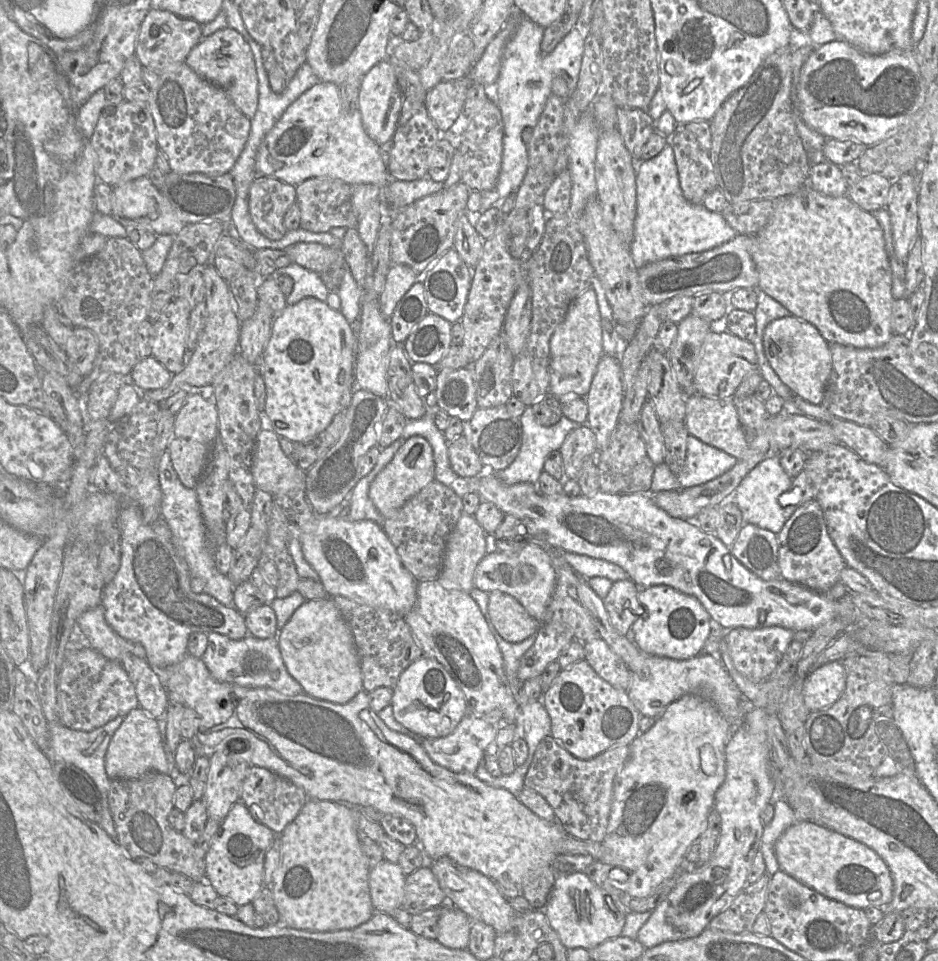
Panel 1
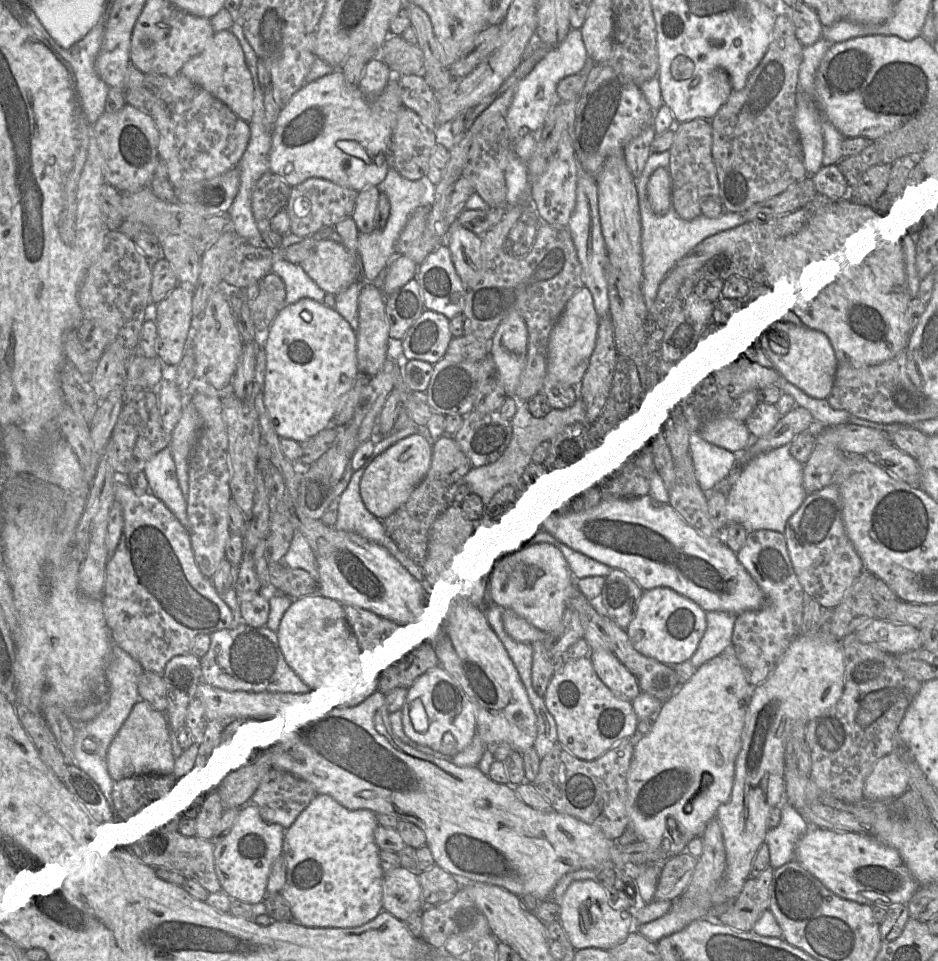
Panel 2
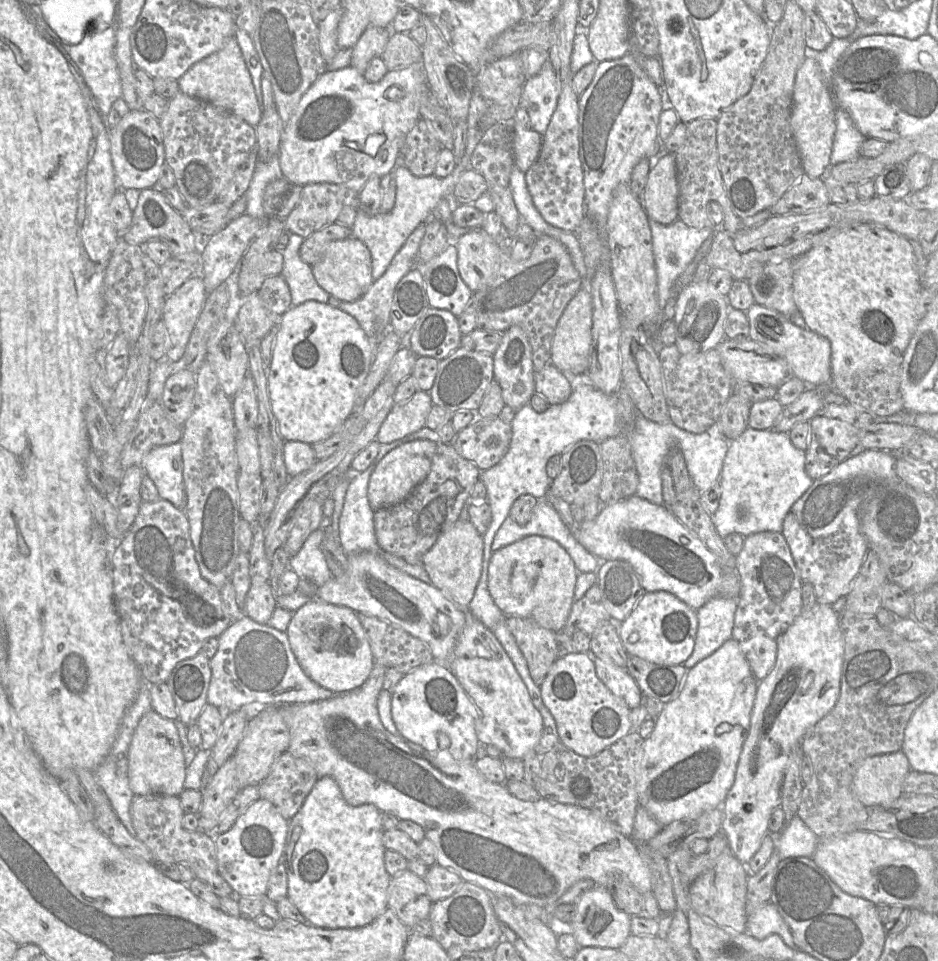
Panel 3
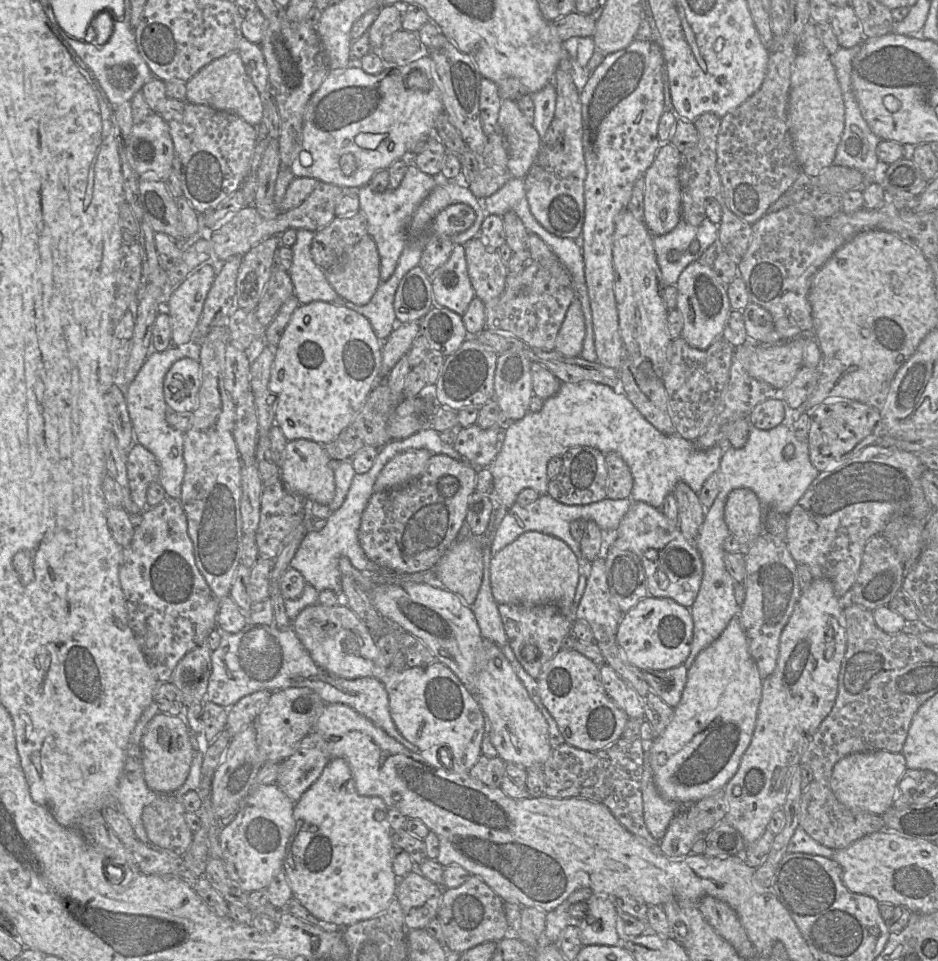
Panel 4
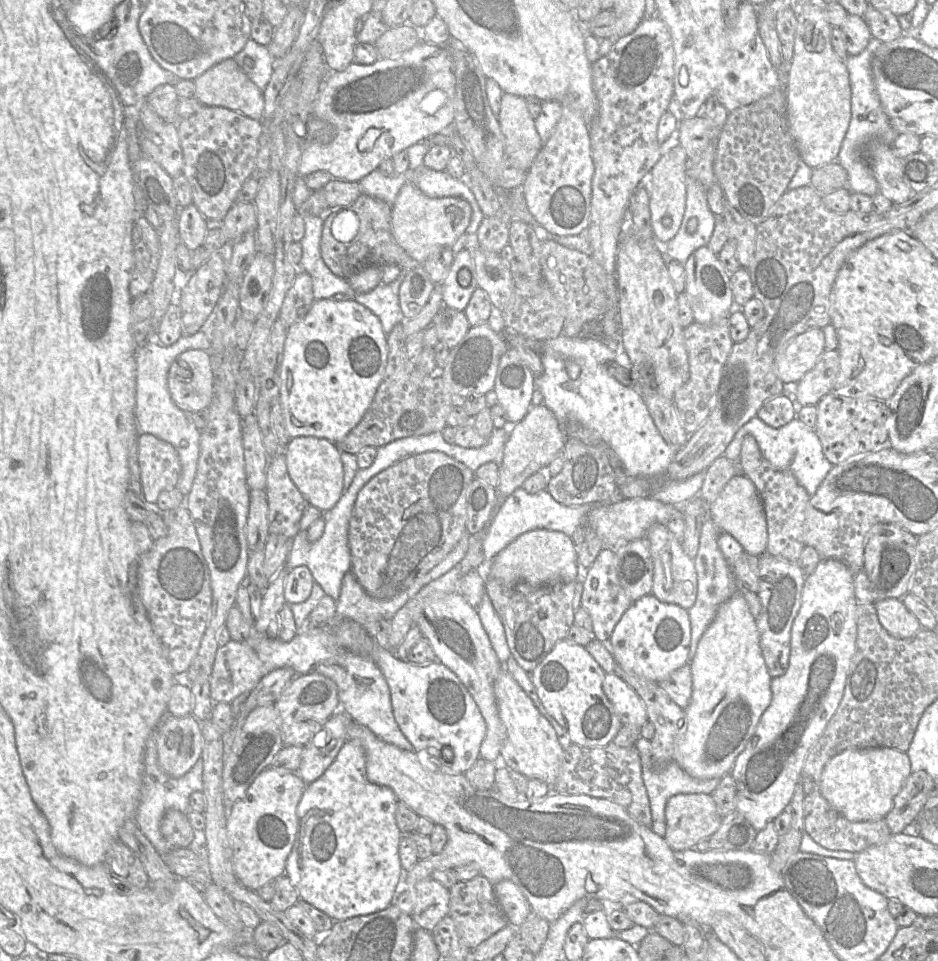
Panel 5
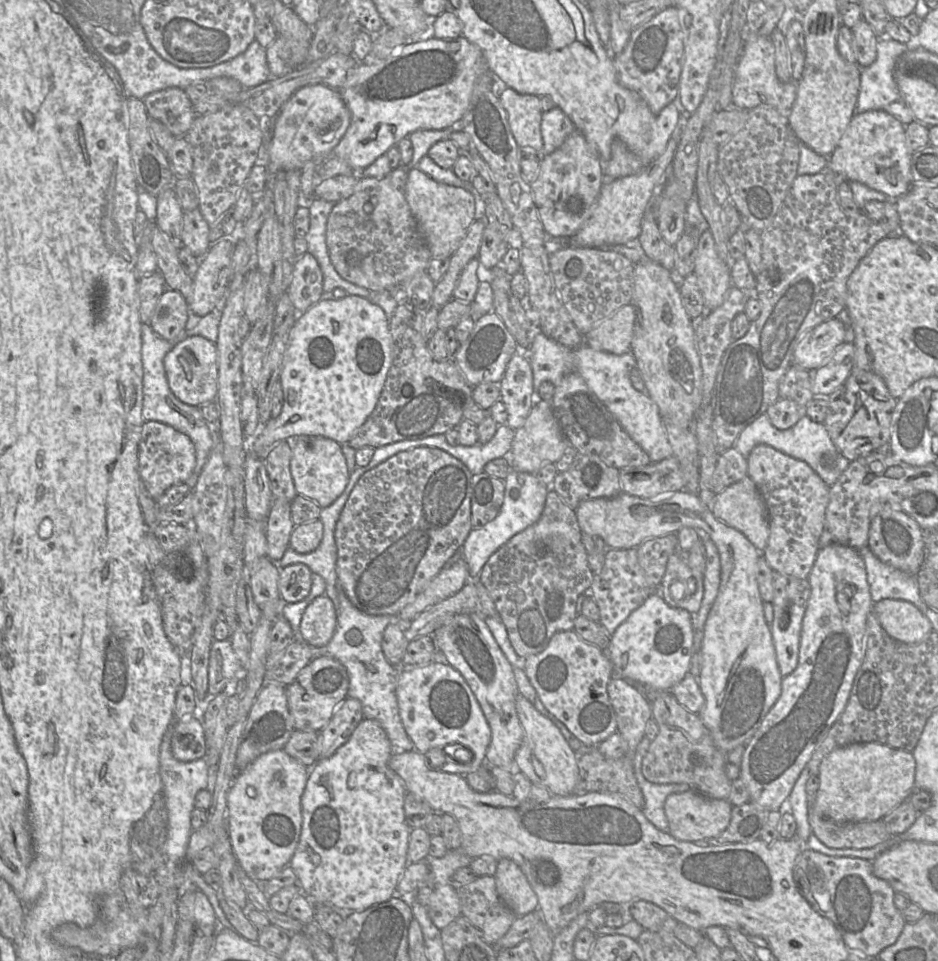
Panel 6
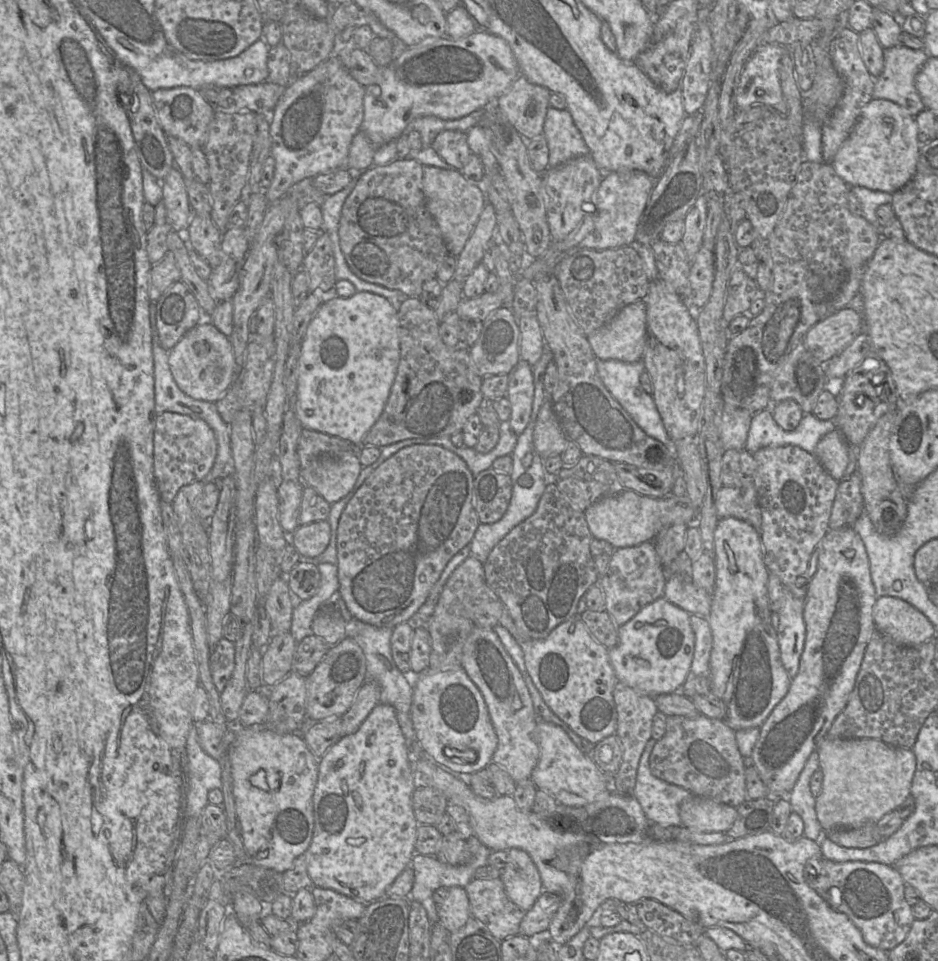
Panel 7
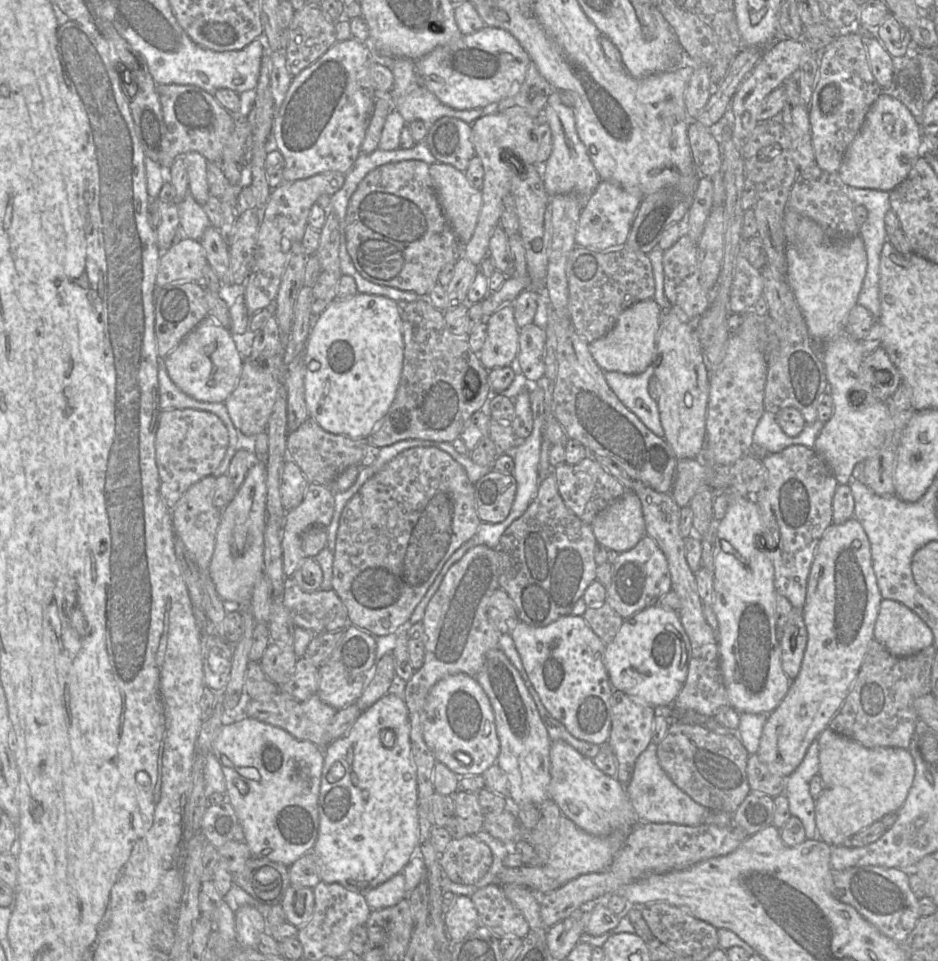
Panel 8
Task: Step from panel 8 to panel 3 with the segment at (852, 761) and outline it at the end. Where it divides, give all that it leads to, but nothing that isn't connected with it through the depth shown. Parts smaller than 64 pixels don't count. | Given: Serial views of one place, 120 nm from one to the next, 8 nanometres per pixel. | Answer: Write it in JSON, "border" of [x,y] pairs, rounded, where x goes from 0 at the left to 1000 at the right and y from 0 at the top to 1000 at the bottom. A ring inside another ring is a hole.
{"border":[[[961,780],[924,788],[913,797],[908,823],[922,840],[947,838],[962,826],[962,817],[970,800],[968,790]]]}

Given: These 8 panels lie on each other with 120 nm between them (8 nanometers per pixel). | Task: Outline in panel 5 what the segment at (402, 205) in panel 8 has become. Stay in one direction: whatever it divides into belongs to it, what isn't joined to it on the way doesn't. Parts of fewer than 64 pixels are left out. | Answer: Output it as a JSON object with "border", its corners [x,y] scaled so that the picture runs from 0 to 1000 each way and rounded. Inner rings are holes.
{"border":[[[385,201],[369,215],[350,219],[344,225],[341,263],[346,276],[359,288],[371,290],[376,284],[396,275],[421,275],[437,281],[447,275],[422,252],[417,240],[418,213]]]}

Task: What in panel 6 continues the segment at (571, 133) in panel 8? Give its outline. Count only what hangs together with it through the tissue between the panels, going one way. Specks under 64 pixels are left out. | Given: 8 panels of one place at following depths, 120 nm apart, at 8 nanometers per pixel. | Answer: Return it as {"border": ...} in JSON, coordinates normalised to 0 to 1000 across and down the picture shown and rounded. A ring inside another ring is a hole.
{"border":[[[595,110],[579,117],[576,129],[578,161],[587,160],[596,154],[613,134],[610,126]]]}

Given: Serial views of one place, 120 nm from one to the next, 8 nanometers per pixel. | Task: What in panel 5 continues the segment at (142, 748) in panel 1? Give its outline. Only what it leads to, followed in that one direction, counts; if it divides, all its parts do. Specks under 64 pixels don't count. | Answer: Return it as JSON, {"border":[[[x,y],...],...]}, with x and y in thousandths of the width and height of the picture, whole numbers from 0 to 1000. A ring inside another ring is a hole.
{"border":[[[177,741],[167,755],[166,770],[170,795],[183,810],[197,806],[214,789],[213,750],[205,743],[184,746]]]}

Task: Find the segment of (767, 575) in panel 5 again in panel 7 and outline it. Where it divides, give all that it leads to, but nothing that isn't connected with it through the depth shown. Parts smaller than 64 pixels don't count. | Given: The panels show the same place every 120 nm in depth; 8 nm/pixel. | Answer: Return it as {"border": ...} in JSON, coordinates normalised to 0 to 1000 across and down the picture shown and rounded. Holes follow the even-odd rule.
{"border":[[[836,611],[835,630],[829,637],[830,649],[827,655],[833,690],[842,707],[852,697],[853,684],[857,675],[859,652],[856,643],[858,622],[850,622]]]}

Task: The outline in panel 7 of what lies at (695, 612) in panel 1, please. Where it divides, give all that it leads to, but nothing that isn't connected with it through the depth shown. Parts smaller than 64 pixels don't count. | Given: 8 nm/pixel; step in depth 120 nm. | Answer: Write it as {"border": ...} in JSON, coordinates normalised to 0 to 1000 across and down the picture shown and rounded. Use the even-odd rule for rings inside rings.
{"border":[[[705,621],[660,651],[658,670],[648,681],[659,709],[695,725],[724,720],[740,677],[741,664],[735,643],[733,637]]]}

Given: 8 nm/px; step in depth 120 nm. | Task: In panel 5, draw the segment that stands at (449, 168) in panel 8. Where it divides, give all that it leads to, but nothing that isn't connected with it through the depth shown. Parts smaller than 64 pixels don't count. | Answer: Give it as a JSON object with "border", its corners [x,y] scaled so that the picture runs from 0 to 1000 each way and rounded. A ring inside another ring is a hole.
{"border":[[[440,189],[432,190],[418,212],[417,240],[431,261],[447,275],[471,258],[487,259],[503,225],[501,212],[490,205],[459,206]]]}

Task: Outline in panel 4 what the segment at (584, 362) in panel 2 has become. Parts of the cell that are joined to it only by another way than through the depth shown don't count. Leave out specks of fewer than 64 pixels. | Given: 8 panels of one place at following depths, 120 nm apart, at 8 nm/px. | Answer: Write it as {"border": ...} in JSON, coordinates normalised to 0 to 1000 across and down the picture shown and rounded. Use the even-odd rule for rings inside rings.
{"border":[[[613,309],[606,319],[596,341],[591,363],[601,370],[618,370],[624,347],[624,334],[619,315]]]}

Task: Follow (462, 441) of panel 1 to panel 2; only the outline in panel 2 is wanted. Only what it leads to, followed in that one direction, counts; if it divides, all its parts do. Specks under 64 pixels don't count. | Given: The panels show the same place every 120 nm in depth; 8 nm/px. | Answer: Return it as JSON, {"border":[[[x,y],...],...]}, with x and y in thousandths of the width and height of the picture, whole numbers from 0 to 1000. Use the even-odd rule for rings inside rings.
{"border":[[[474,454],[462,462],[458,489],[452,499],[438,514],[435,521],[408,542],[412,555],[416,558],[424,548],[439,549],[448,556],[455,556],[461,545],[483,524],[485,513],[495,503],[496,495],[504,487],[501,479],[488,464],[483,455]]]}

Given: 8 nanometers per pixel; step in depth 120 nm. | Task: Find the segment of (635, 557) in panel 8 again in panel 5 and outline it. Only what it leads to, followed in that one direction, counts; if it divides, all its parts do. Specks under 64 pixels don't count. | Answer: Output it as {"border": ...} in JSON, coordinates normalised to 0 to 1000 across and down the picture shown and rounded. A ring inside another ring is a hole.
{"border":[[[644,570],[639,575],[622,607],[619,633],[625,635],[631,644],[634,665],[648,670],[656,651],[675,626],[661,609],[658,598],[658,579],[656,573]]]}

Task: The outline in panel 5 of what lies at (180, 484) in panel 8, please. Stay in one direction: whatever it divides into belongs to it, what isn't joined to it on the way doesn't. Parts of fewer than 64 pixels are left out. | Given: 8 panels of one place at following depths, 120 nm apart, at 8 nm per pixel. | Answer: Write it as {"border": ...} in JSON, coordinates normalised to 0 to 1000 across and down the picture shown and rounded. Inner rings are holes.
{"border":[[[148,451],[146,477],[151,518],[157,523],[166,523],[172,509],[189,502],[193,491],[190,472],[181,461],[162,452]]]}

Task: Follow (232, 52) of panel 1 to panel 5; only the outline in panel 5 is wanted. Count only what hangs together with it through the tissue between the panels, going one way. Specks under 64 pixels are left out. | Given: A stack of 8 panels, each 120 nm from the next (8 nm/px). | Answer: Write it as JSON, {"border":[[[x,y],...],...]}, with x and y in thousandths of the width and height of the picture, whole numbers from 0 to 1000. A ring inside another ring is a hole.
{"border":[[[248,60],[240,61],[209,79],[208,102],[217,110],[239,111],[268,124],[278,125],[281,114],[279,96],[252,67]]]}

